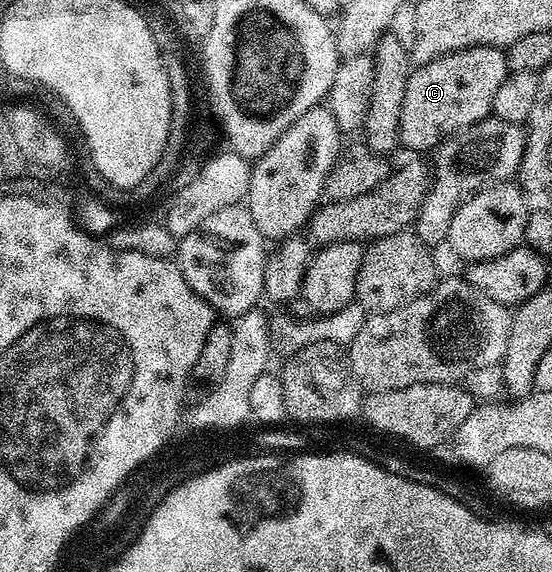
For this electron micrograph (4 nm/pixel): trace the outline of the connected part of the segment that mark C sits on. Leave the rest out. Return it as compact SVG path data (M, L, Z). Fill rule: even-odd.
M469 47L415 66L400 105L398 137L410 151L430 151L458 131L491 118L496 89L507 77L506 52L501 47Z

